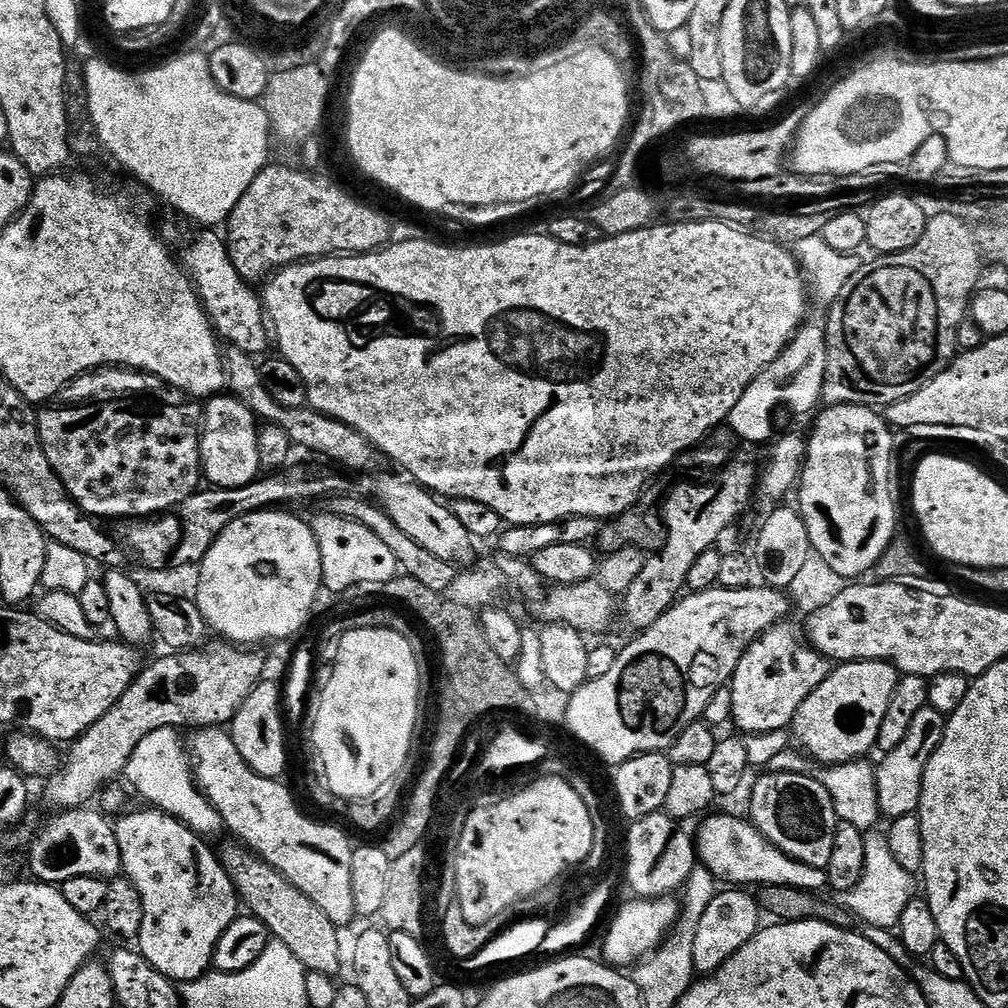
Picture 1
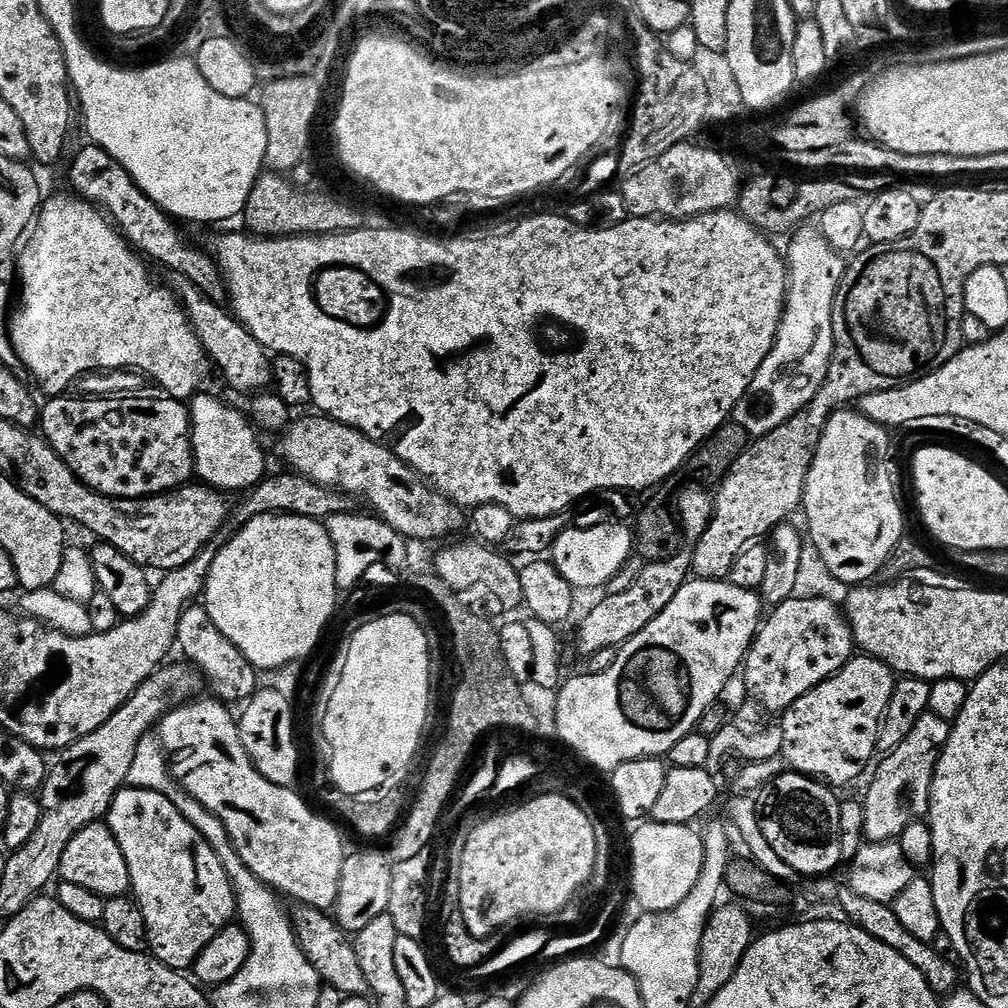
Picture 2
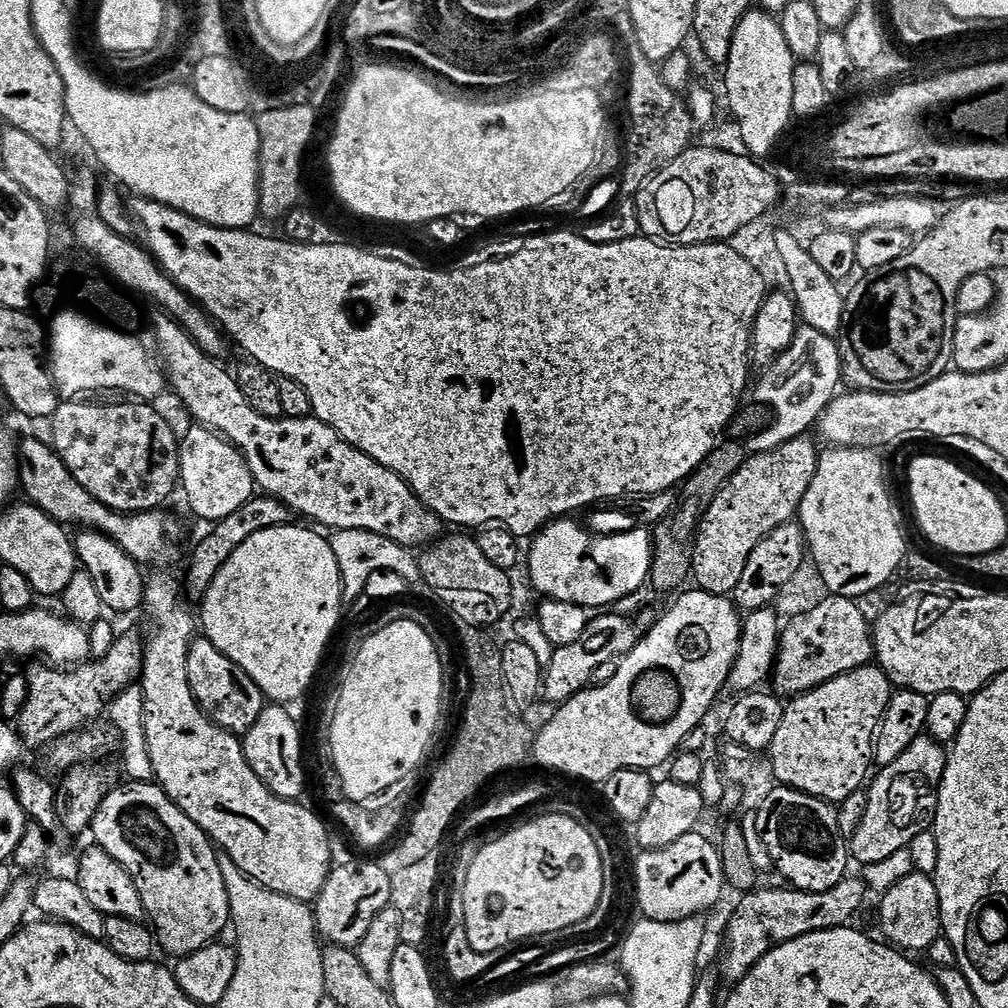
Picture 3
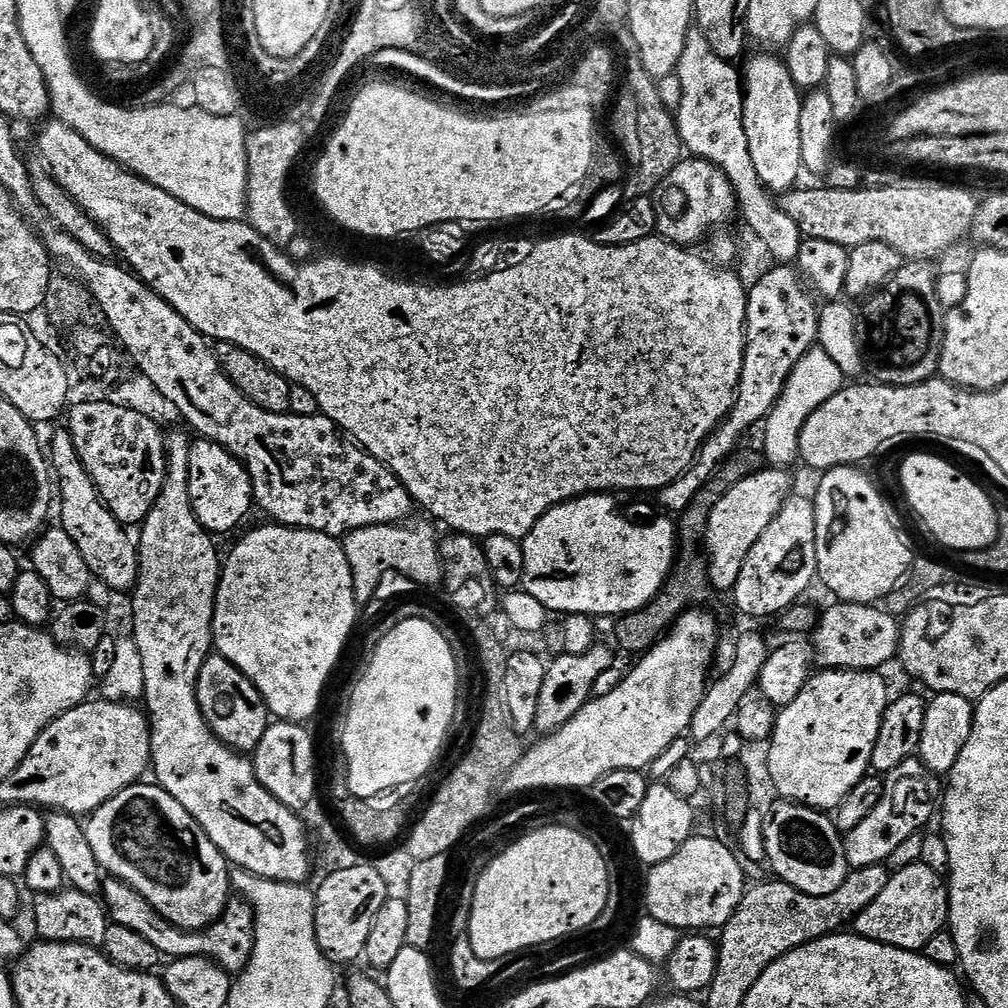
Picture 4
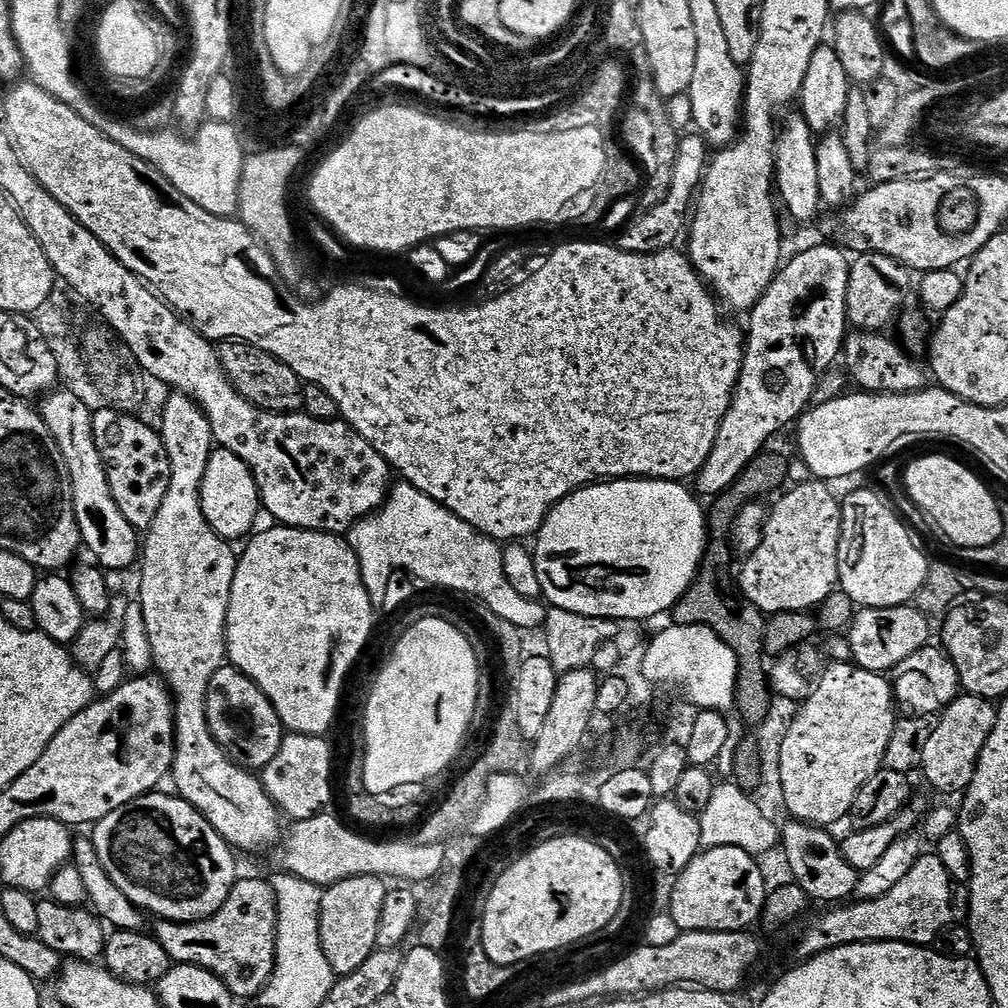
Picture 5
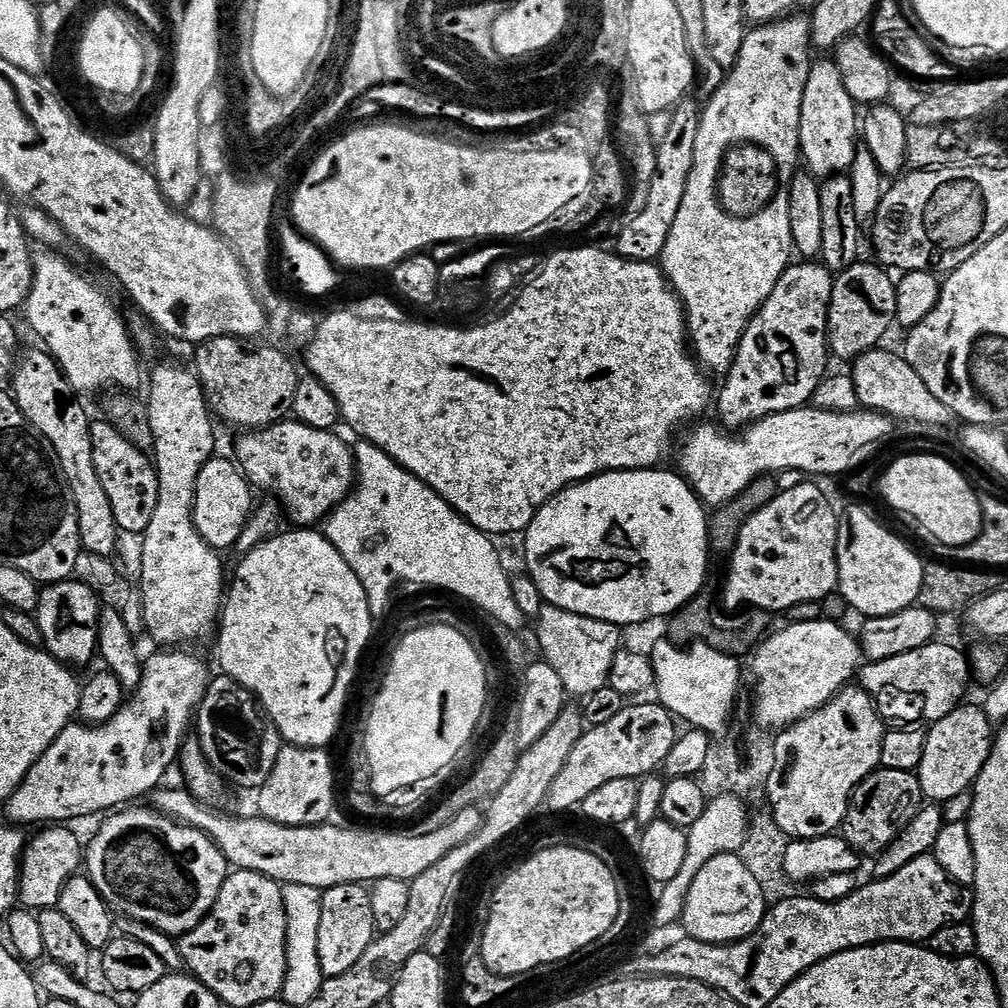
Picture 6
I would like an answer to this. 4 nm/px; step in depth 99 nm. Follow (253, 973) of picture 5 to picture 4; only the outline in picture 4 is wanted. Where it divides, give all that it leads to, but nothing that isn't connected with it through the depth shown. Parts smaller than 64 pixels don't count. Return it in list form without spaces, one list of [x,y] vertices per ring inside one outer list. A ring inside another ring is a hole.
[[[108,878],[102,884],[102,903],[110,917],[111,923],[126,926],[134,930],[134,934],[142,934],[150,946],[160,951],[161,957],[179,958],[181,956],[205,956],[229,974],[243,972],[252,957],[254,934],[256,933],[256,918],[252,915],[252,907],[243,898],[229,899],[224,915],[203,930],[185,930],[176,928],[169,920],[161,916],[160,911],[142,894],[138,894],[124,881]]]

